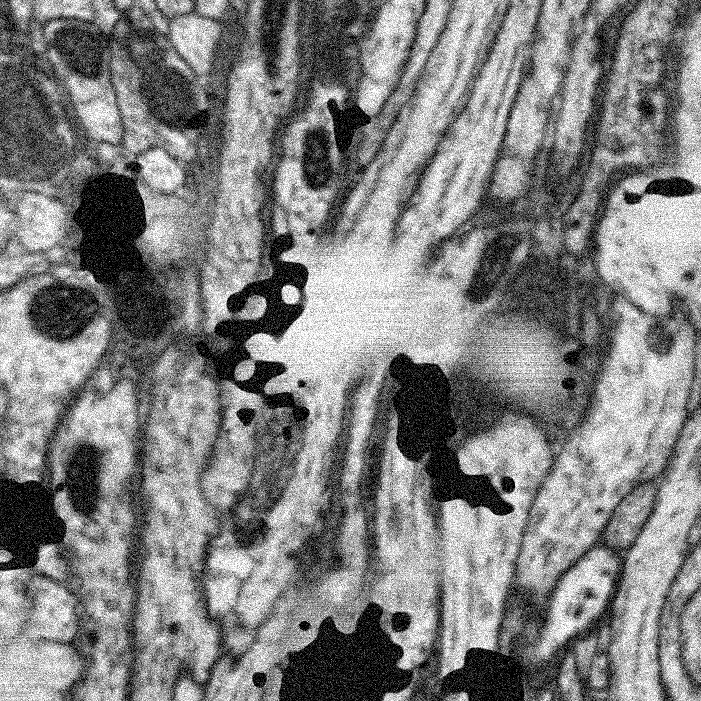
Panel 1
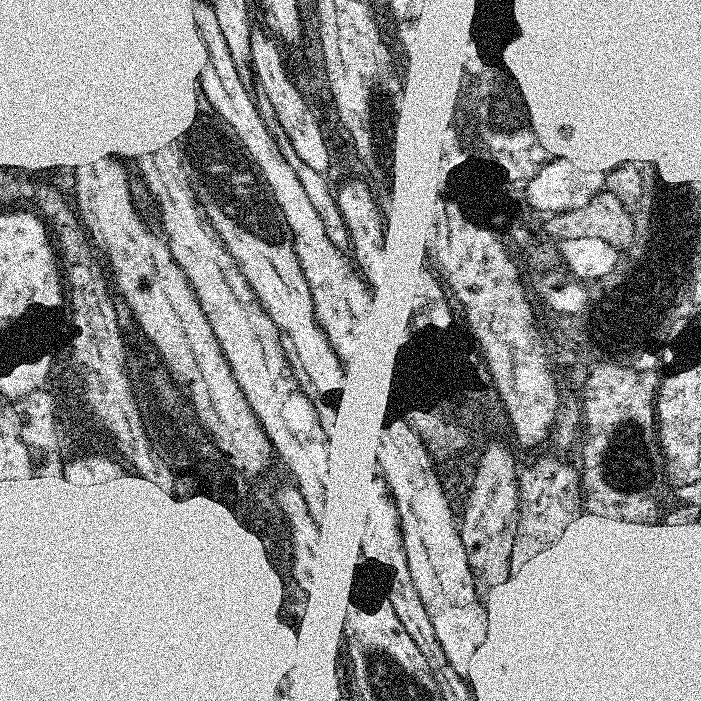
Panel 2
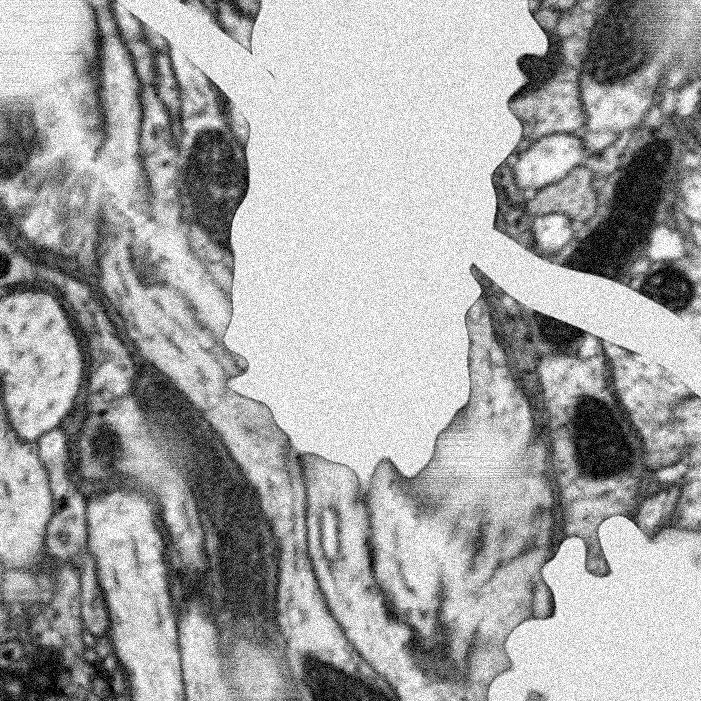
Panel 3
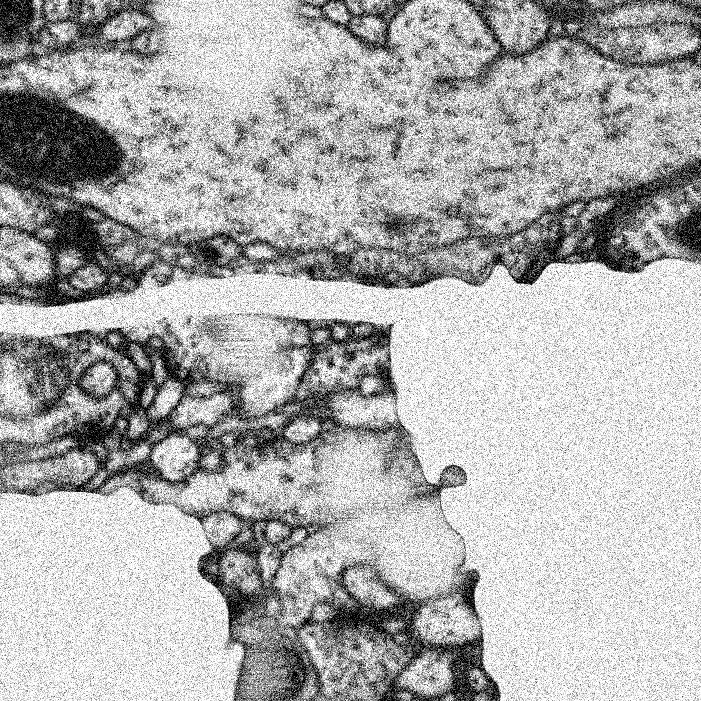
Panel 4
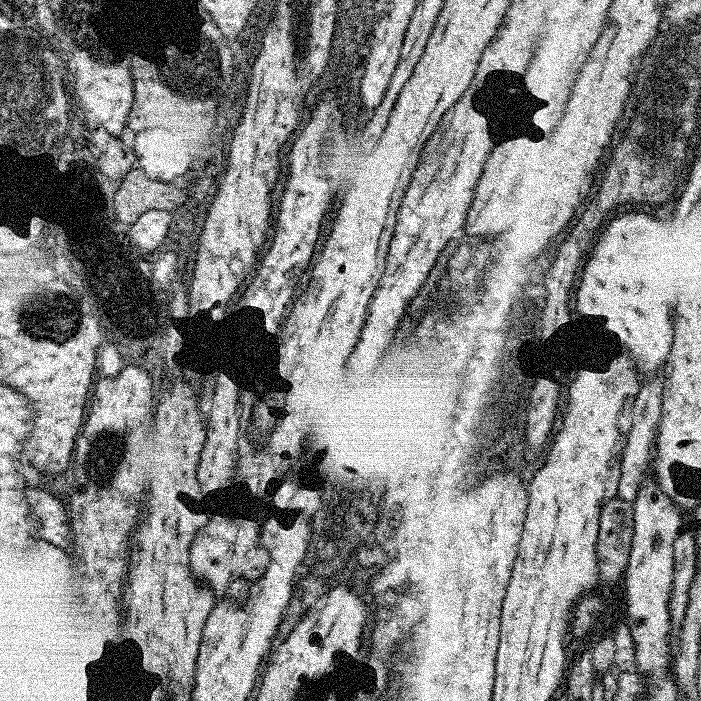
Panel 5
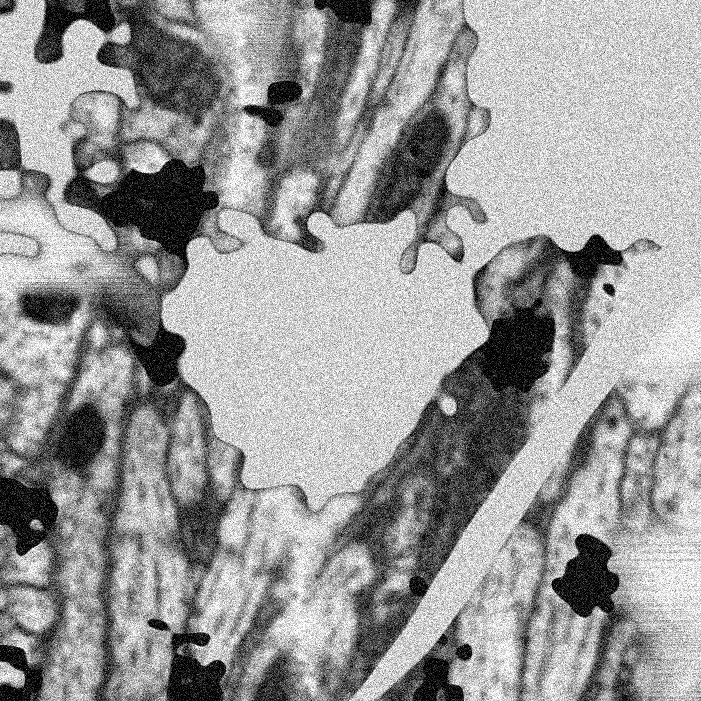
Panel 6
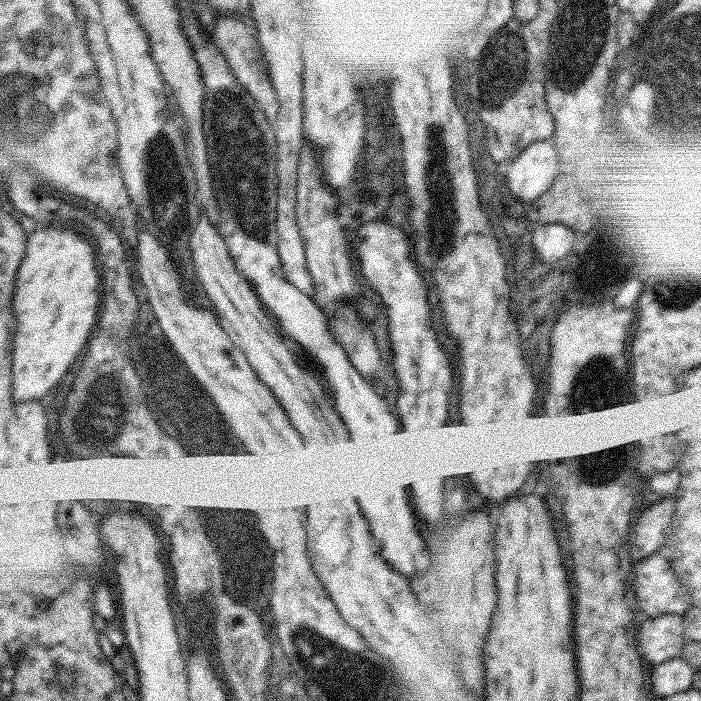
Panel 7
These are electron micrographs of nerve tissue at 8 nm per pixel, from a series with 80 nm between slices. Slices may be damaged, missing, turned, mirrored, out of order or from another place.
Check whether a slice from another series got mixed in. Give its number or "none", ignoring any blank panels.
4

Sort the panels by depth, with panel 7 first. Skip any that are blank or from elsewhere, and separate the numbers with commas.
7, 3, 2, 6, 5, 1

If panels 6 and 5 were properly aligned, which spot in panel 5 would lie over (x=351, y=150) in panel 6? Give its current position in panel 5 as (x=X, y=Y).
(x=377, y=134)

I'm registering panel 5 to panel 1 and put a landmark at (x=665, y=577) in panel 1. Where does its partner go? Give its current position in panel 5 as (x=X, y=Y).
(x=668, y=597)

